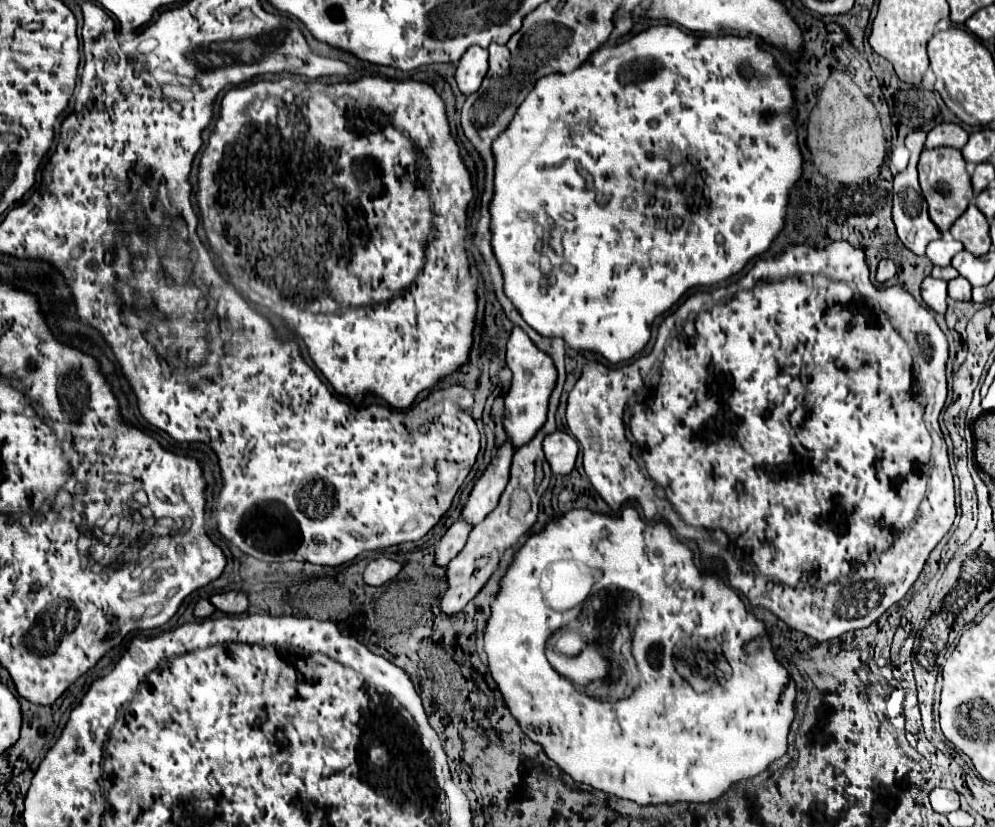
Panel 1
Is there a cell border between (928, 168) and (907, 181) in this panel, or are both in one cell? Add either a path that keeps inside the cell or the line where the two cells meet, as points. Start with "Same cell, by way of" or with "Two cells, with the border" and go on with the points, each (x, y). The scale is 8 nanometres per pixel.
Two cells, with the border (924, 148), (918, 162), (918, 180), (923, 197), (928, 205), (929, 217), (943, 235)

